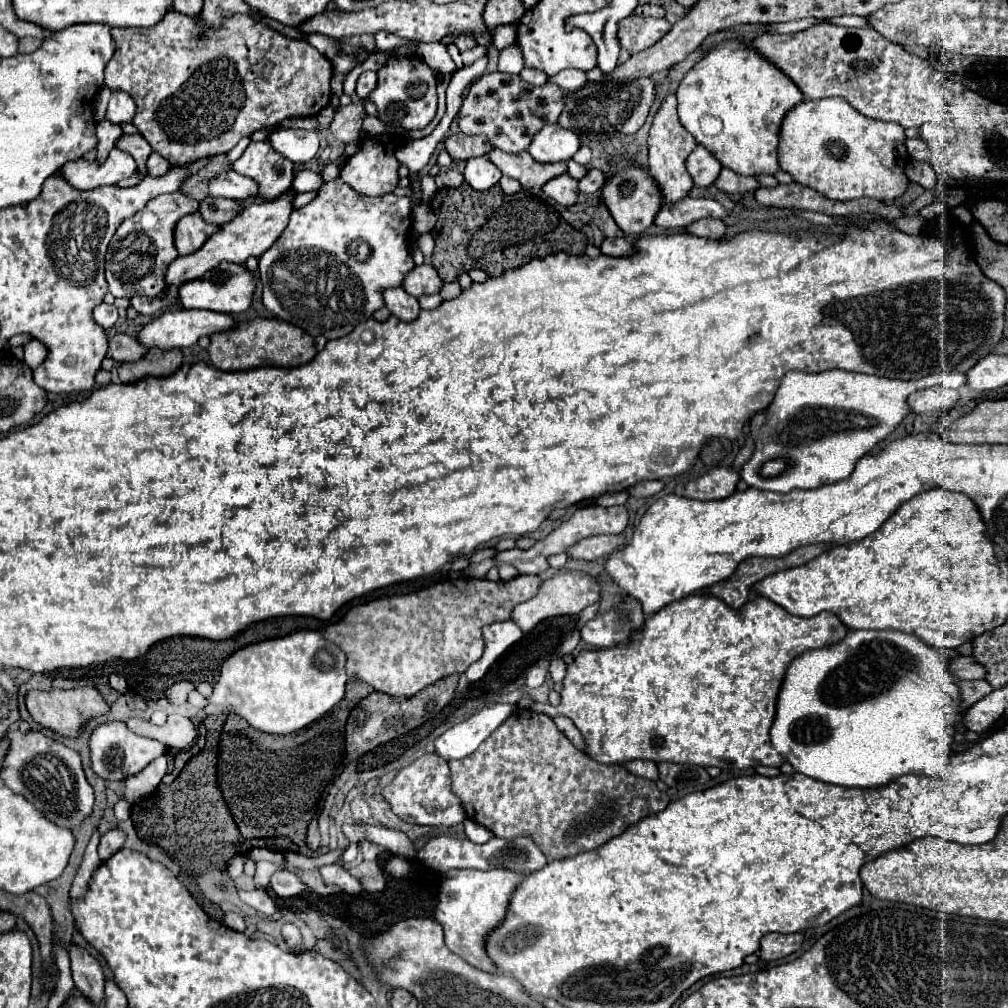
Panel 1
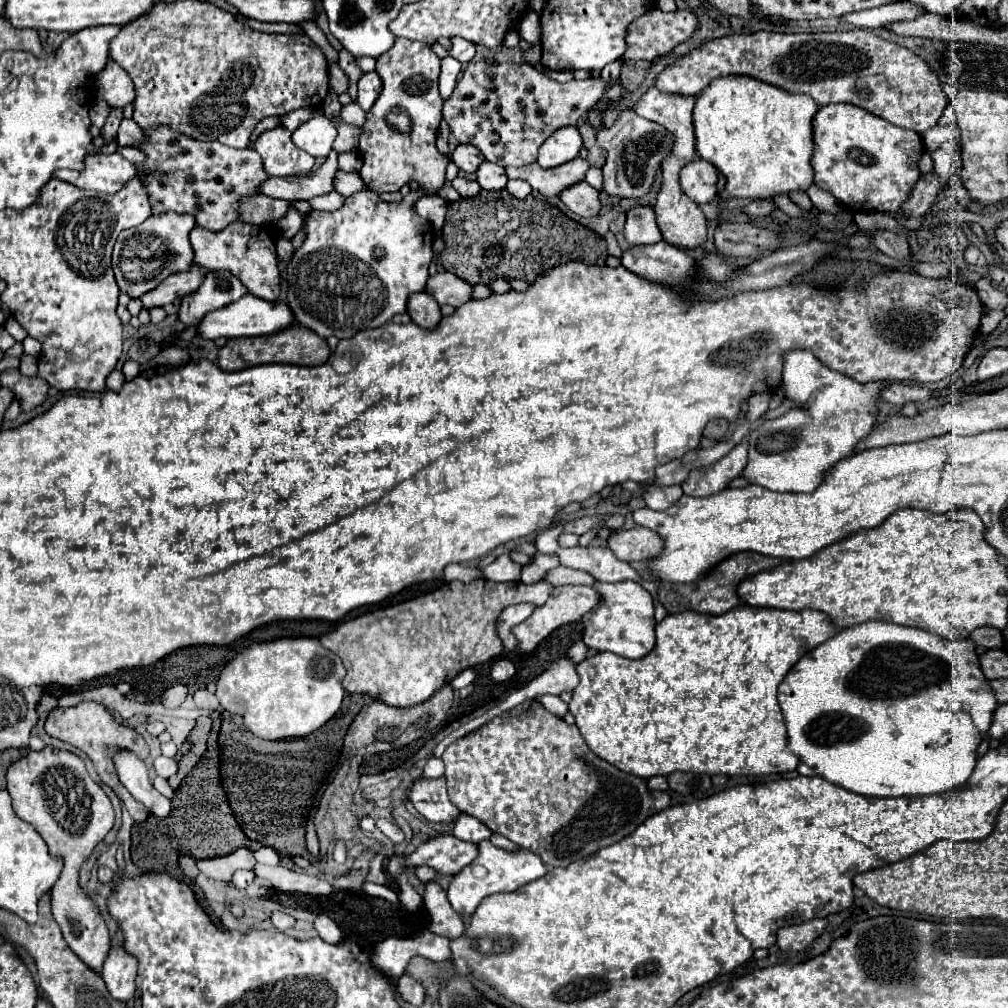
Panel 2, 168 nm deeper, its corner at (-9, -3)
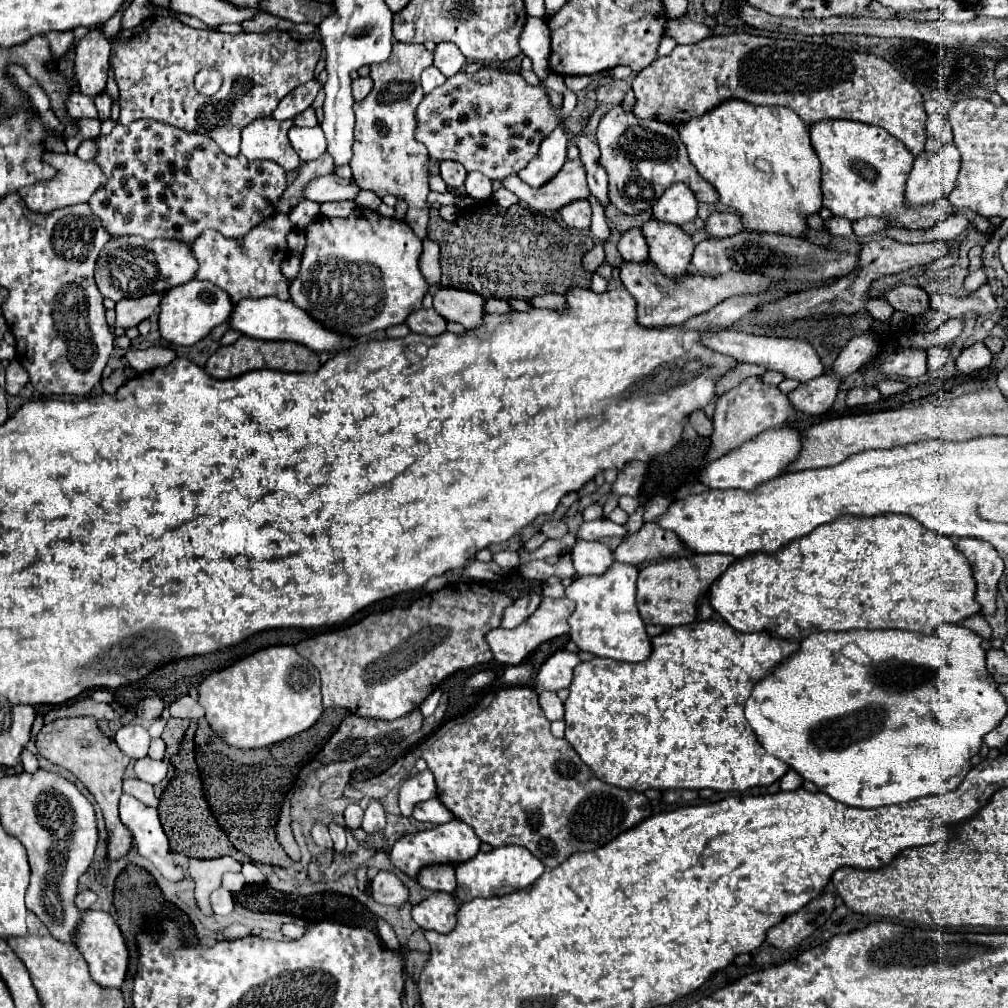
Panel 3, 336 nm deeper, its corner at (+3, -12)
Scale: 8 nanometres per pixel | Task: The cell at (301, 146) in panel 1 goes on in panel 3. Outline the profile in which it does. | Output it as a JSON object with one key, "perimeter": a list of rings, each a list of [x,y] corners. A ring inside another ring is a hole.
{"perimeter":[[[293,126],[289,130],[289,140],[291,140],[293,150],[299,154],[301,162],[311,162],[319,158],[327,148],[327,140],[321,126],[315,126],[315,128]]]}

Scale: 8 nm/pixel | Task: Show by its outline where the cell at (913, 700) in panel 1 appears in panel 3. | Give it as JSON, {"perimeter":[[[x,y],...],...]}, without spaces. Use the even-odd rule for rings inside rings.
{"perimeter":[[[941,624],[939,634],[927,636],[921,632],[903,632],[903,630],[851,630],[851,632],[815,632],[807,638],[801,640],[799,652],[789,656],[769,678],[761,680],[759,686],[753,688],[747,704],[745,704],[745,716],[757,734],[761,746],[773,754],[775,758],[787,762],[797,774],[801,774],[805,780],[811,780],[821,792],[829,794],[833,800],[843,802],[847,806],[855,808],[881,808],[881,806],[891,806],[891,804],[903,804],[911,802],[915,798],[923,796],[943,796],[947,792],[953,792],[959,788],[967,772],[971,770],[971,758],[979,752],[983,746],[983,736],[991,732],[1001,718],[1007,714],[1007,702],[1005,698],[997,692],[997,684],[993,678],[987,674],[985,668],[985,650],[983,650],[983,640],[975,636],[971,630],[955,624]],[[855,642],[861,646],[861,650],[871,658],[869,666],[855,664],[835,650],[841,650],[841,646]]]}

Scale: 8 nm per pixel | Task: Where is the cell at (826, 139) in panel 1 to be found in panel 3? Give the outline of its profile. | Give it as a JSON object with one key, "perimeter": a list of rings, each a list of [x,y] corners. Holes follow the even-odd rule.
{"perimeter":[[[823,120],[811,126],[811,144],[821,162],[823,206],[835,216],[851,222],[865,216],[891,216],[891,227],[927,230],[953,212],[951,202],[945,198],[911,210],[901,206],[913,156],[903,142],[883,128],[853,120]]]}

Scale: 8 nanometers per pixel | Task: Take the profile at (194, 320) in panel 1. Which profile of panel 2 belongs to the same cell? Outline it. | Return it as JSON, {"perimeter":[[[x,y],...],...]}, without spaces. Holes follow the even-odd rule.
{"perimeter":[[[251,293],[241,297],[239,301],[231,303],[229,307],[223,307],[219,311],[207,313],[207,319],[199,323],[199,335],[205,339],[217,339],[217,337],[255,337],[255,335],[271,335],[275,331],[283,331],[287,327],[295,325],[293,311],[287,303],[273,303],[263,301]]]}

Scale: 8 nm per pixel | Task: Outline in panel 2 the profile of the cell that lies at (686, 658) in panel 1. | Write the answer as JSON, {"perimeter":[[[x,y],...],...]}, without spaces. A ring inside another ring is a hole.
{"perimeter":[[[737,605],[735,609],[723,615],[701,615],[695,611],[683,611],[679,615],[667,615],[661,623],[657,623],[657,645],[655,649],[641,659],[623,659],[615,653],[597,653],[593,657],[583,659],[577,665],[577,673],[581,683],[573,691],[573,699],[569,701],[569,713],[575,717],[575,725],[579,727],[583,739],[589,749],[601,759],[609,761],[617,769],[649,779],[655,775],[671,775],[675,771],[691,771],[691,773],[707,773],[707,775],[771,775],[771,773],[787,773],[795,771],[799,759],[787,749],[787,733],[783,715],[777,703],[777,685],[783,681],[787,671],[813,647],[831,639],[835,629],[827,615],[819,611],[779,611],[779,609],[757,609],[747,605]]]}

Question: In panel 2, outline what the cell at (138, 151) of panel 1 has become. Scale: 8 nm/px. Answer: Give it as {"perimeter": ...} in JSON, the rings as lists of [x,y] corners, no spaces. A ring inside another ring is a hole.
{"perimeter":[[[123,119],[119,125],[119,133],[117,133],[117,141],[121,147],[133,147],[143,139],[143,131],[131,121],[131,119]]]}

